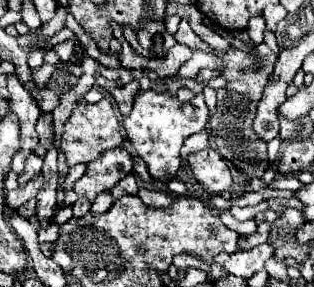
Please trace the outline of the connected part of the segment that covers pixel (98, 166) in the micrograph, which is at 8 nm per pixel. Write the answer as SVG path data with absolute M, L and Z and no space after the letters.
M117 147L103 153L99 159L87 163L85 175L75 183L73 191L79 199L87 199L89 203L95 201L99 193L113 189L125 175L133 169L133 159L127 149Z

